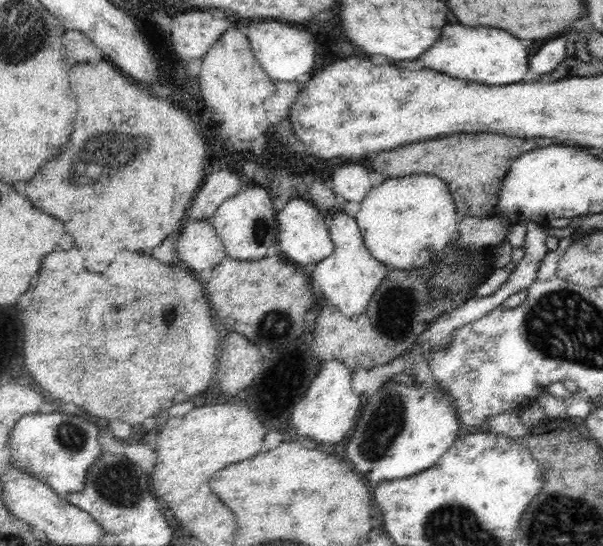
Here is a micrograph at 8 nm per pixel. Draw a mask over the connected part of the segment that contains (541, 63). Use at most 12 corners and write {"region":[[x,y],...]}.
{"region":[[562,34],[546,42],[529,59],[521,81],[538,81],[565,59]]}

